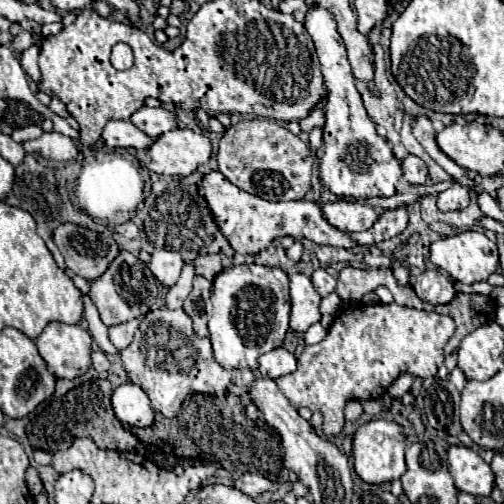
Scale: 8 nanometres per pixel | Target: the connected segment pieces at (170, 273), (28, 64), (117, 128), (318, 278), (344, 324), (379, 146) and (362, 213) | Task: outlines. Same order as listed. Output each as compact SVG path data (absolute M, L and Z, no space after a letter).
M156 250L156 252L152 252L150 264L148 264L148 268L152 270L152 274L156 276L156 280L162 286L172 286L178 280L182 266L184 266L184 260L174 250Z
M30 46L28 50L24 50L22 52L22 56L20 56L20 64L22 64L22 68L24 68L24 72L36 82L36 84L40 84L40 70L38 70L38 52L40 52L40 48L38 46Z
M112 120L102 130L102 140L110 148L136 148L146 150L152 144L152 138L140 132L132 122L126 120Z
M324 268L314 270L314 274L310 276L310 280L312 280L312 284L314 284L314 288L316 288L316 292L320 296L328 296L336 288L336 278L332 278Z
M396 302L342 306L326 338L314 346L304 346L298 356L298 370L278 378L276 384L294 408L306 406L312 412L322 412L322 432L332 440L344 430L344 406L348 400L380 398L402 372L420 378L436 376L444 364L444 346L454 328L450 316L398 306Z
M312 6L306 16L306 30L314 40L326 86L326 124L320 158L322 184L332 194L344 198L392 196L396 190L396 182L402 176L402 168L396 156L392 154L392 146L376 134L376 126L362 106L362 98L354 86L354 76L348 64L344 42L336 32L336 20L332 20L332 14L326 8Z
M346 200L324 202L322 214L328 224L332 224L334 228L342 232L350 232L350 234L368 230L378 218L378 212L372 206L362 206L362 204L346 202Z

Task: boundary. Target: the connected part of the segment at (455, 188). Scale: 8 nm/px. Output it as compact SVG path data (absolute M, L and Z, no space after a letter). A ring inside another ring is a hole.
M452 184L448 190L444 190L444 192L440 192L436 196L436 202L438 202L438 208L442 212L460 210L460 208L466 208L468 206L470 192L468 192L468 188L460 186L460 184Z

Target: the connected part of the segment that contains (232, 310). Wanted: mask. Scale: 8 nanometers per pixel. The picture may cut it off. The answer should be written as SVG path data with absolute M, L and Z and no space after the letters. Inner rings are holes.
M240 264L220 272L212 286L212 318L208 322L214 358L226 368L258 368L258 356L284 342L290 320L288 274L280 268Z

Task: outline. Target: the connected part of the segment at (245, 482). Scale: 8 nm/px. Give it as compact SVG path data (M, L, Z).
M242 474L234 482L234 486L238 490L242 490L244 494L248 494L250 498L258 498L260 494L264 494L264 492L268 492L272 488L272 482L268 478L264 478L264 476L260 476L260 474Z

